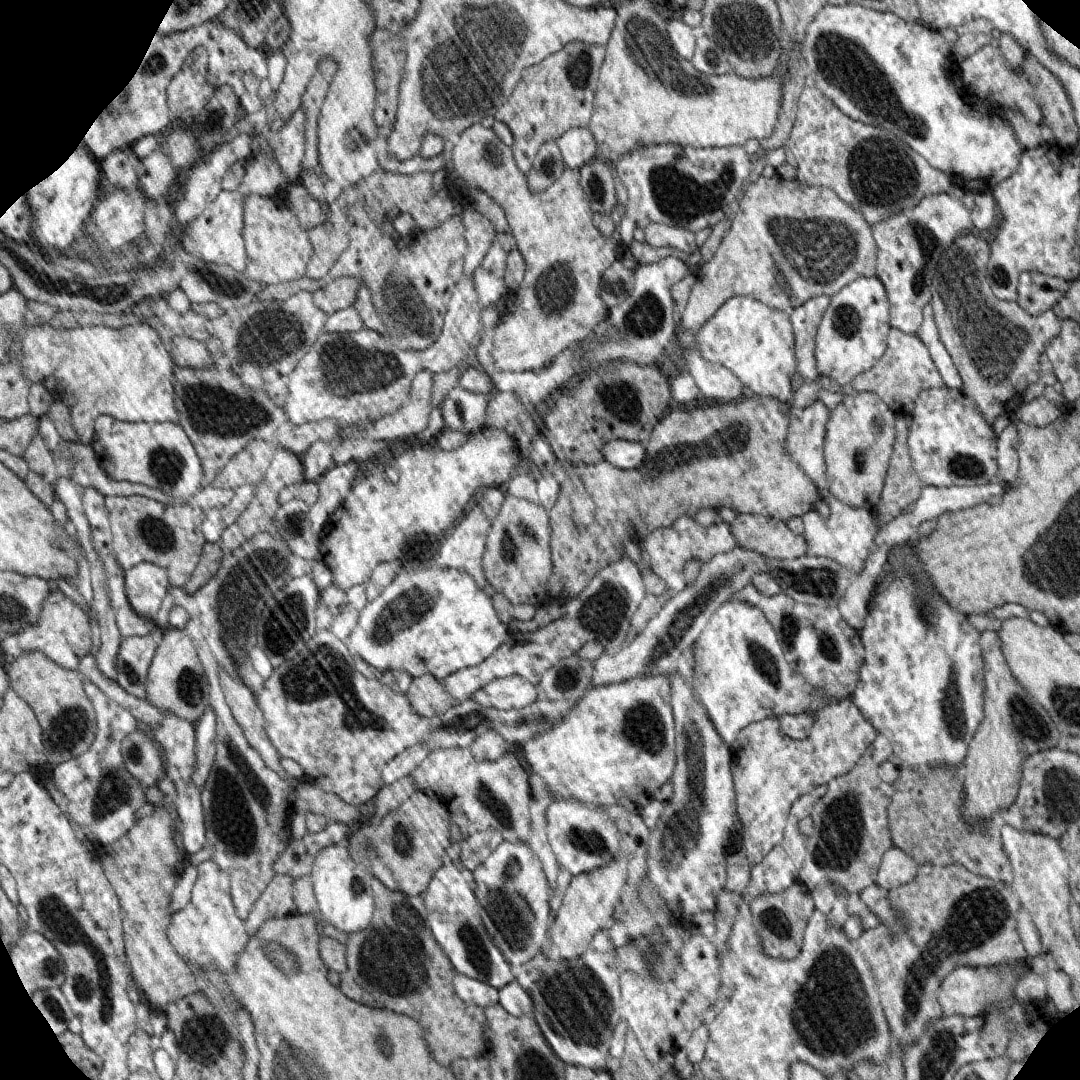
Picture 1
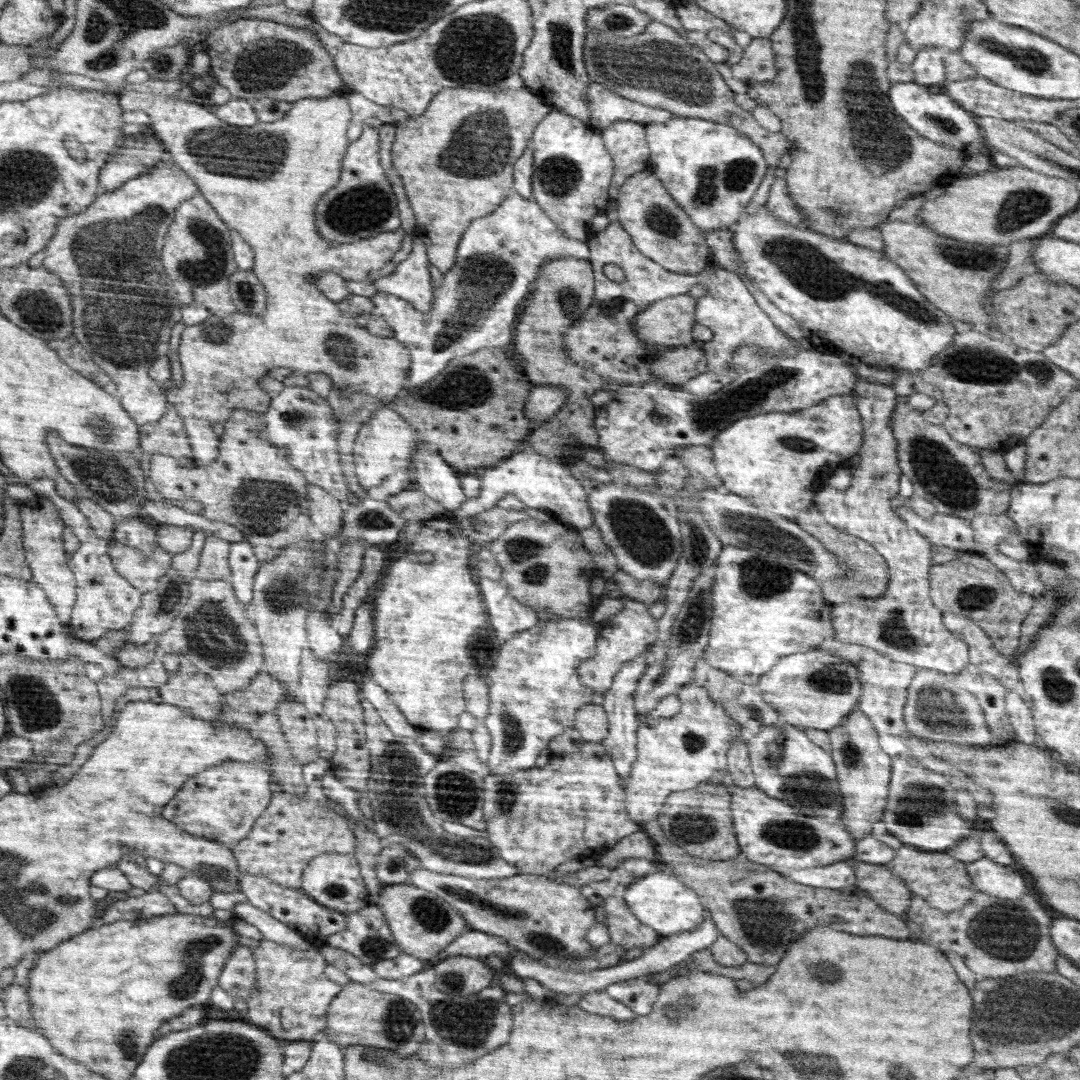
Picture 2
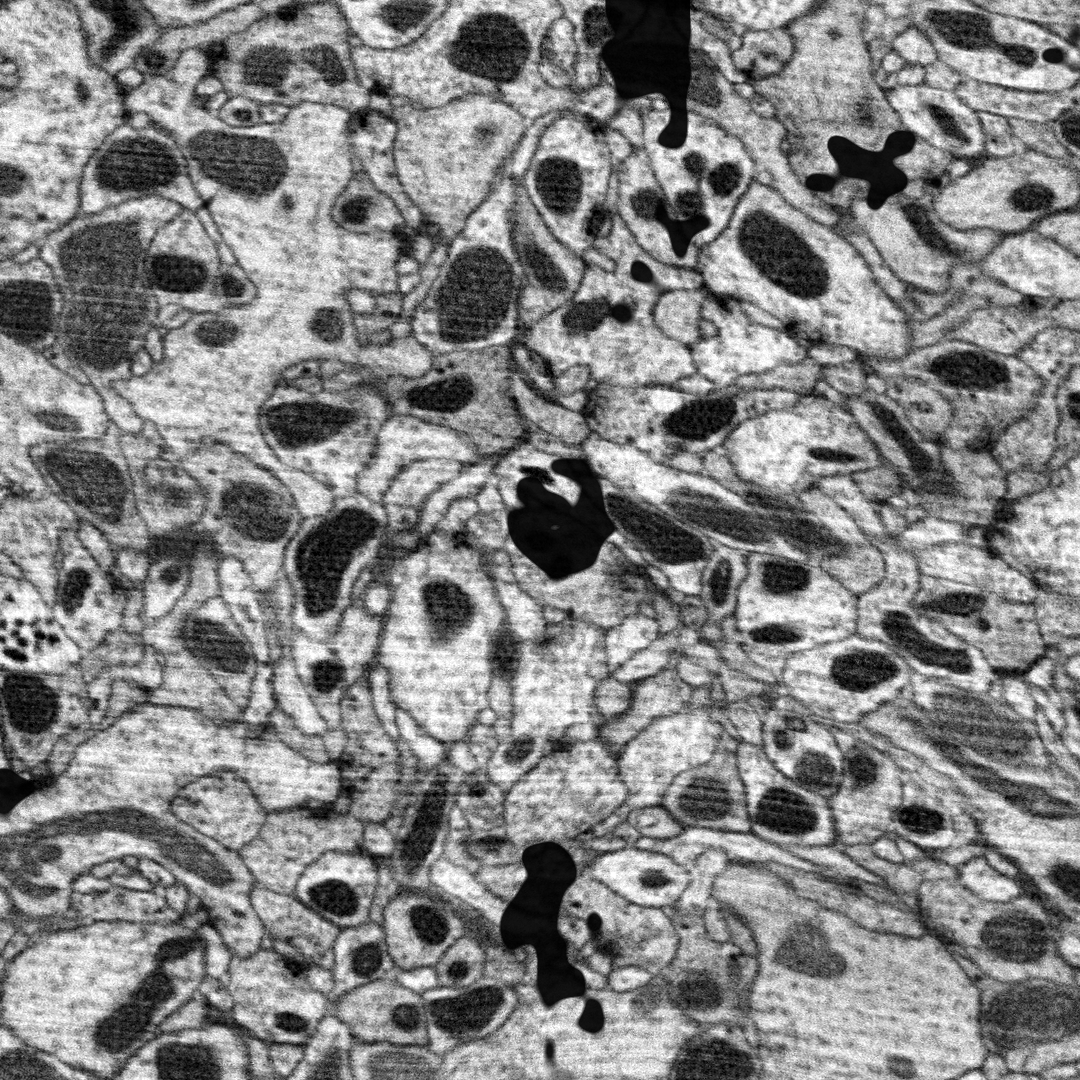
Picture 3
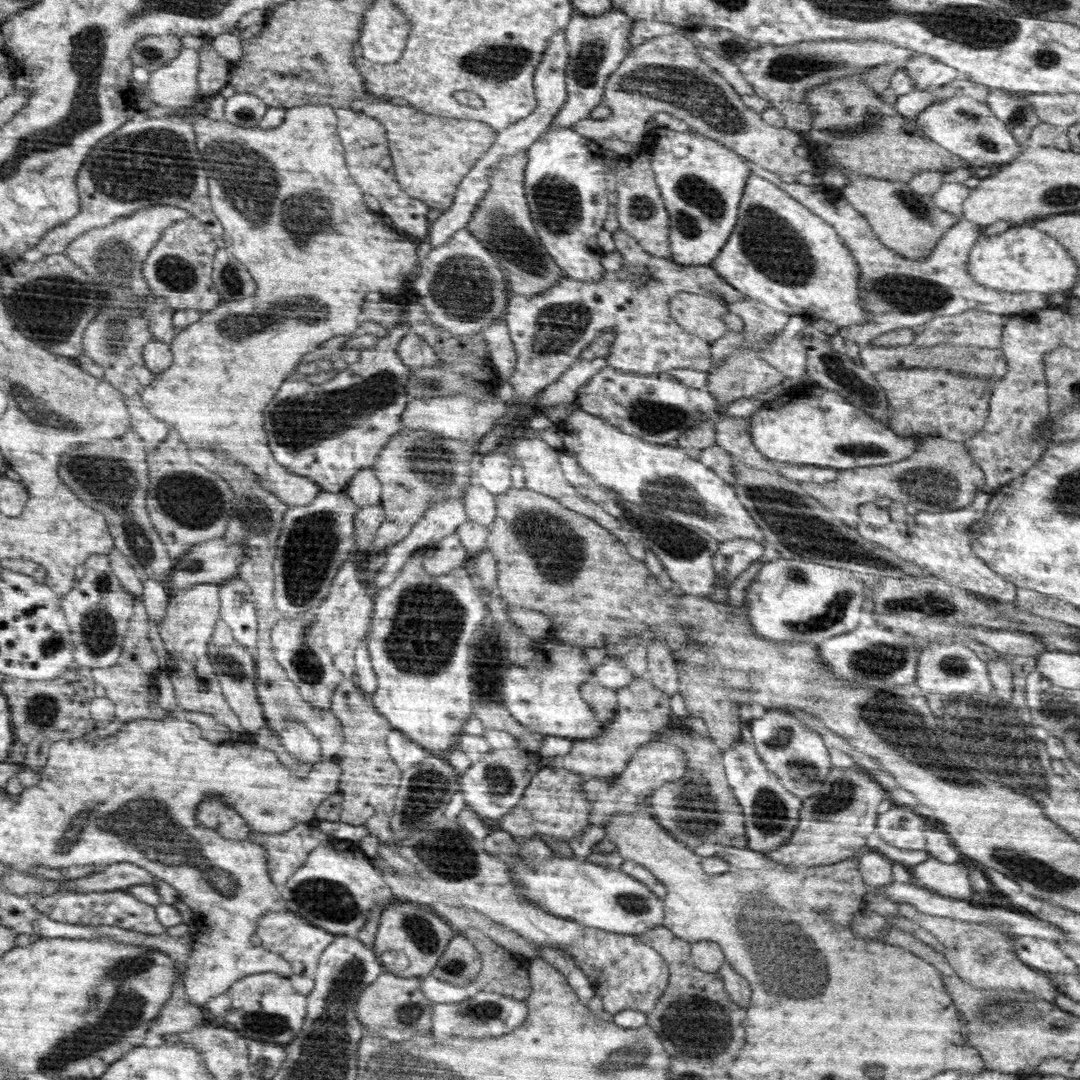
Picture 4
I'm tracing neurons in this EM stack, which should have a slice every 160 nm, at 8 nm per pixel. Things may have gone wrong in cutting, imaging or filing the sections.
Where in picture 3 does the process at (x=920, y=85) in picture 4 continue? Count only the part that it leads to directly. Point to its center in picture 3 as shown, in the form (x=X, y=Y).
(x=916, y=48)

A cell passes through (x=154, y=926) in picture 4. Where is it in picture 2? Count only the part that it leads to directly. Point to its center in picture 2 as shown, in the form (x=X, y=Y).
(x=154, y=904)

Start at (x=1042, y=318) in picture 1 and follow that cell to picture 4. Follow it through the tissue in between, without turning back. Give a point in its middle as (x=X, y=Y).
(x=664, y=75)

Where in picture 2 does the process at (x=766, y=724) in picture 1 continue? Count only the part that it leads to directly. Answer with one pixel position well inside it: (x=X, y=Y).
(x=904, y=624)

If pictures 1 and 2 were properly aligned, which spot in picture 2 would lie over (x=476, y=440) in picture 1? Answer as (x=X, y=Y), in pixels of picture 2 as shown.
(x=422, y=528)

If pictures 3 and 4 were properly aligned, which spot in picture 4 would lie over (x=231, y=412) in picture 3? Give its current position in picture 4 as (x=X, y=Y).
(x=241, y=410)

